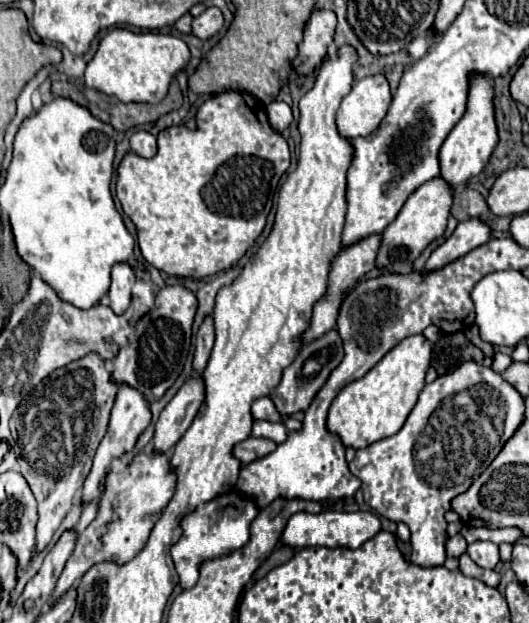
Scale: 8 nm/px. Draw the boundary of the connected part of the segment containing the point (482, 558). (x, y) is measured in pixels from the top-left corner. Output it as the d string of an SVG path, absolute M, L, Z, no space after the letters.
M474 542L468 546L466 552L480 568L496 568L496 564L500 562L498 544L494 542Z

